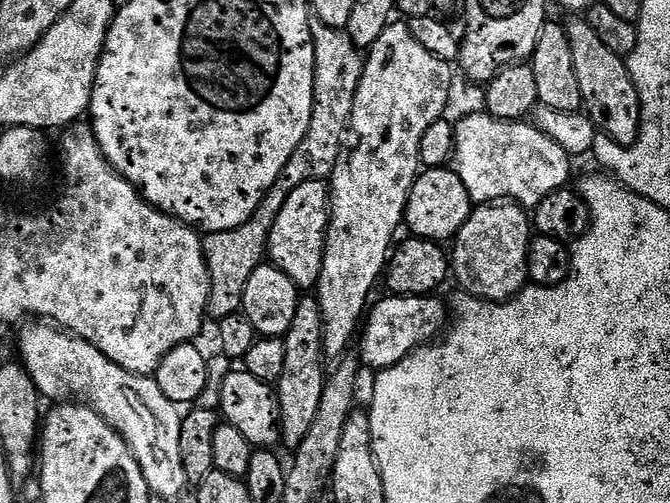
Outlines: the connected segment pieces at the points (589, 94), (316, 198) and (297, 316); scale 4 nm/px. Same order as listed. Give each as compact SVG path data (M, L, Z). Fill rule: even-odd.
M587 19L573 20L576 21L566 29L566 35L570 42L583 111L603 135L605 132L614 143L621 144L621 149L631 149L640 138L640 95L628 72L625 57L614 54L614 50L610 50L610 46L598 38Z
M323 180L302 182L298 190L286 198L268 239L267 259L280 268L296 284L297 289L315 289L320 283L322 262L324 261L324 240L328 236L330 215L330 188Z
M301 299L294 314L294 322L290 326L287 336L283 337L283 341L286 346L286 366L282 370L282 378L278 382L280 430L283 447L286 446L288 450L295 450L302 442L302 438L306 438L310 425L314 422L314 414L318 412L318 402L322 402L322 390L324 389L324 381L326 379L326 368L324 372L324 360L326 361L326 356L322 351L324 343L324 319L320 313L319 299Z

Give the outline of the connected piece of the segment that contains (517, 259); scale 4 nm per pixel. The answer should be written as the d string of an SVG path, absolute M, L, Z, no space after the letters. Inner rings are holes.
M473 207L468 220L454 237L450 248L450 268L454 280L468 291L469 297L477 300L503 302L524 291L528 279L528 245L530 222L506 222L500 230L480 230L480 207Z

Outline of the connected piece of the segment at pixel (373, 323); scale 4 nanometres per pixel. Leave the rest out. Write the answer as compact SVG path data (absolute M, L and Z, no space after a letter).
M388 294L385 297L385 300L380 300L377 304L375 301L367 309L366 319L362 324L362 335L359 337L359 340L361 339L360 352L372 370L392 368L408 357L411 352L417 352L419 348L431 345L445 331L444 304L442 301L436 300L435 295L398 296Z

